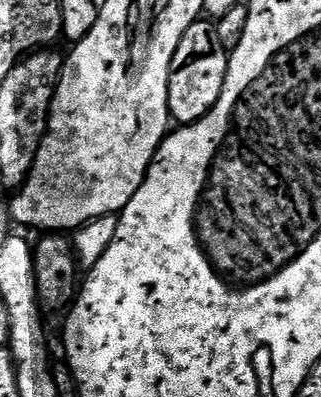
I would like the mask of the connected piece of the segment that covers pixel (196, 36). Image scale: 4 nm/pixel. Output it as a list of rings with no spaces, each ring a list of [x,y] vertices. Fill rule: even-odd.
[[[199,19],[180,39],[180,47],[176,47],[176,55],[172,59],[170,68],[170,82],[168,83],[168,107],[170,116],[179,126],[190,125],[193,121],[199,121],[220,99],[220,91],[224,91],[224,79],[230,62],[228,50],[220,44],[220,35],[216,35],[214,25],[209,20]]]

